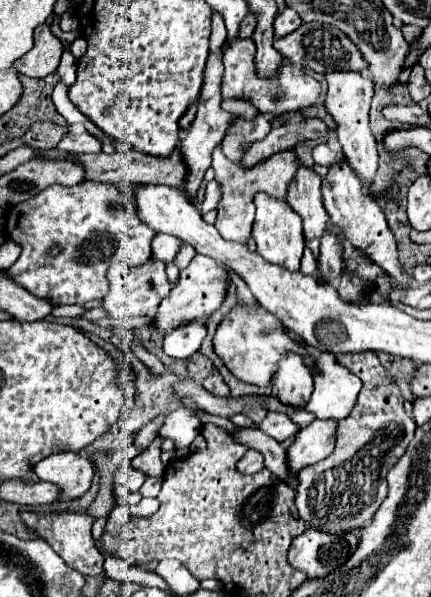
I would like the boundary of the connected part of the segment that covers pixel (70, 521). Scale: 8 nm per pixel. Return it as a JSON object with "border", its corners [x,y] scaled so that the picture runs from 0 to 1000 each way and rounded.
{"border":[[[56,858],[51,871],[70,881],[84,884],[93,901],[107,901],[125,925],[148,935],[148,941],[181,955],[195,965],[227,965],[241,961],[241,931],[223,921],[218,905],[213,905],[213,868],[190,861],[190,858],[139,858],[139,861],[107,861],[107,864],[84,864],[74,858]]]}

